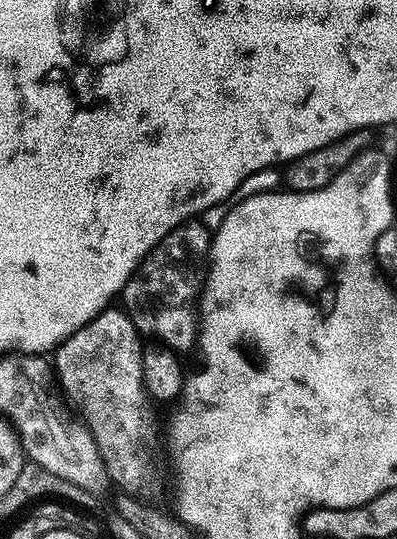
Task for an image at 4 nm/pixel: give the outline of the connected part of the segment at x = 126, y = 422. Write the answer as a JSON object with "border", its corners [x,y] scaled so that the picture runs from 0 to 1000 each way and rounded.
{"border":[[[277,570],[262,573],[239,592],[229,592],[229,599],[219,599],[199,614],[189,614],[189,622],[179,622],[144,642],[139,660],[144,660],[144,699],[154,705],[154,714],[164,720],[164,729],[179,742],[194,750],[194,759],[204,764],[204,774],[214,779],[212,794],[234,809],[234,818],[244,824],[244,837],[264,861],[264,883],[277,894],[305,905],[302,913],[315,918],[353,917],[353,907],[365,907],[385,892],[385,883],[395,878],[395,863],[385,853],[395,848],[395,839],[406,833],[406,796],[395,790],[395,766],[383,759],[380,738],[365,727],[365,712],[360,711],[360,681],[355,679],[355,659],[360,653],[358,620],[345,616],[345,609],[330,599],[330,592],[315,583],[312,571]]]}

